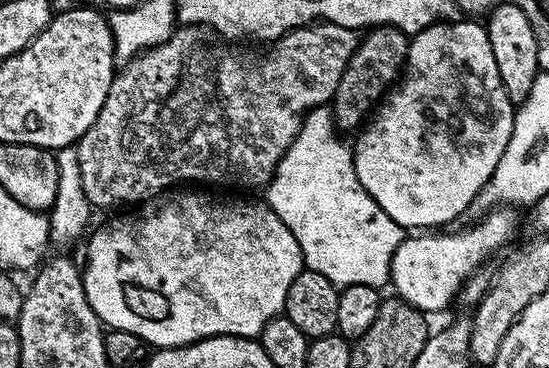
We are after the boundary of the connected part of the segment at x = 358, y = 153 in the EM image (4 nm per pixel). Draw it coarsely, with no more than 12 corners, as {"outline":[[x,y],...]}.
{"outline":[[476,20],[411,35],[355,135],[398,225],[471,207],[515,119]]}

